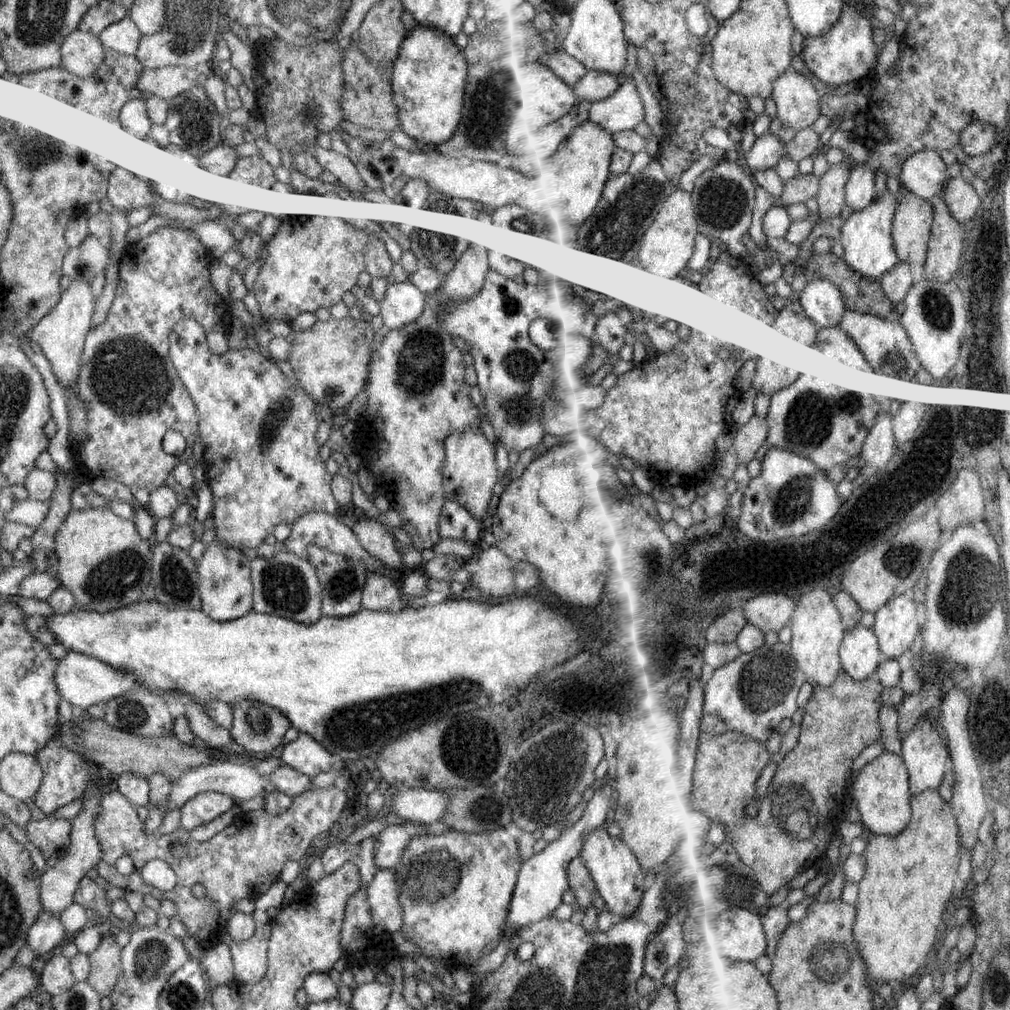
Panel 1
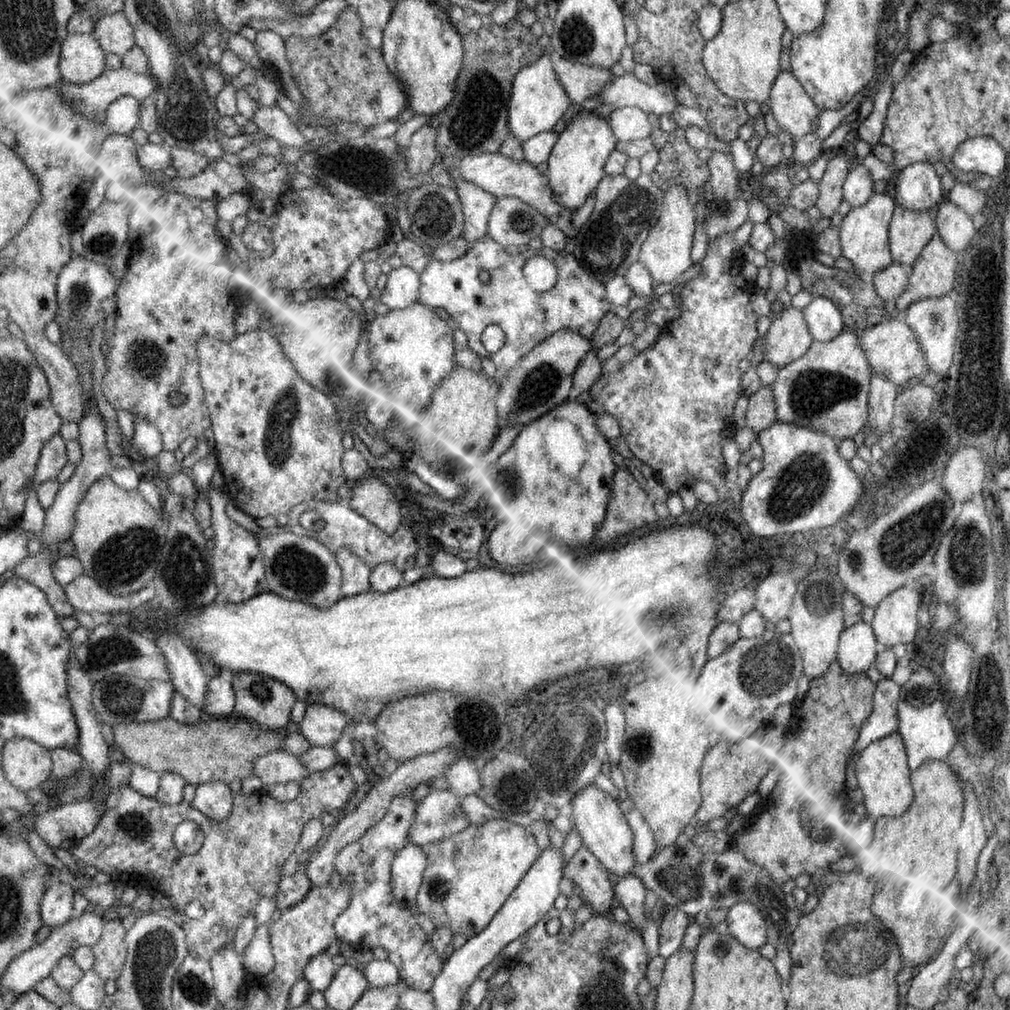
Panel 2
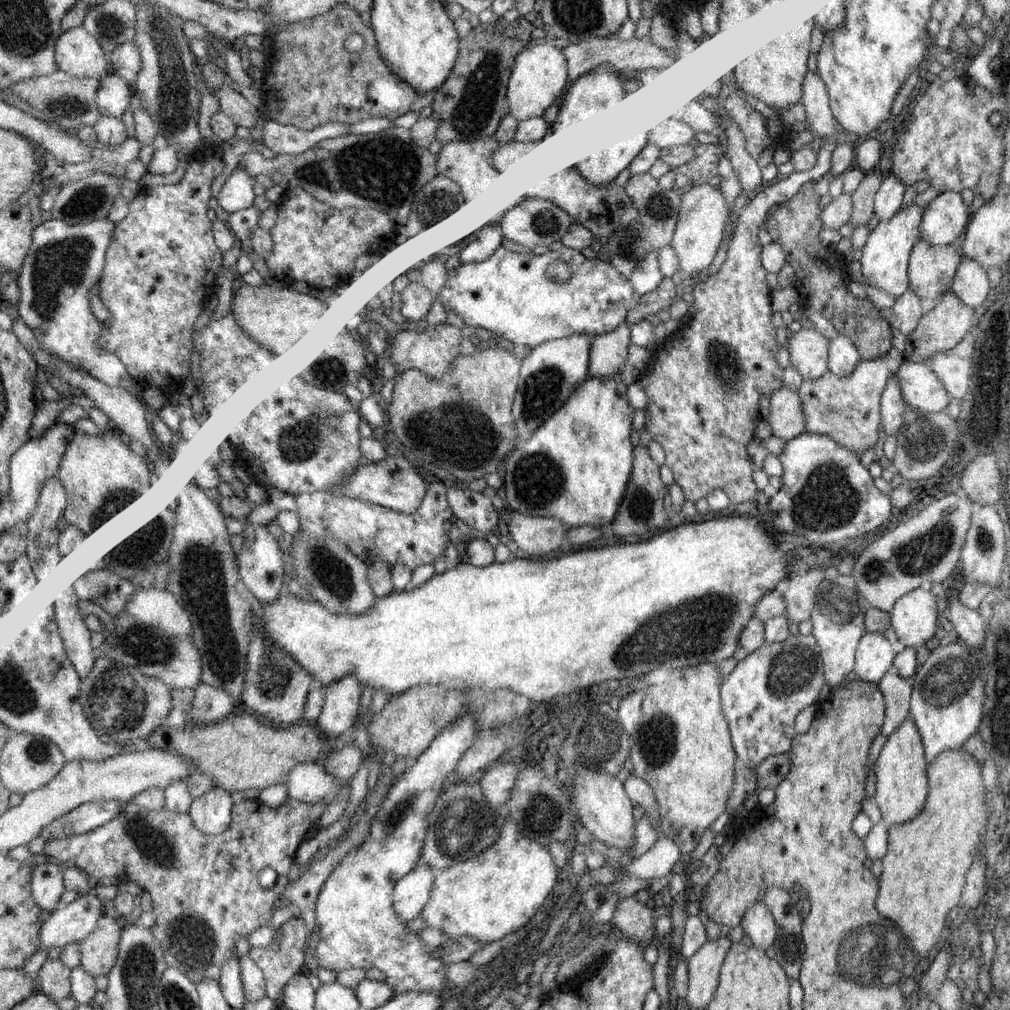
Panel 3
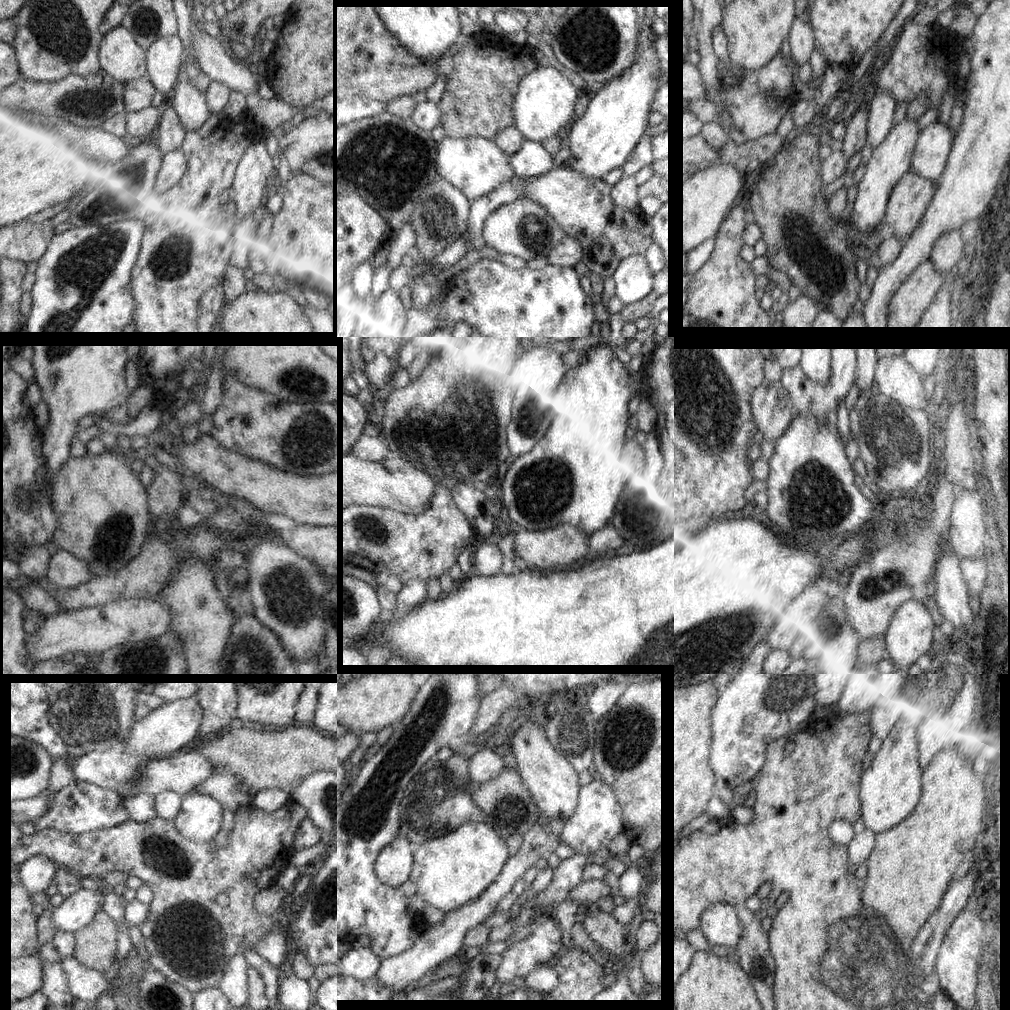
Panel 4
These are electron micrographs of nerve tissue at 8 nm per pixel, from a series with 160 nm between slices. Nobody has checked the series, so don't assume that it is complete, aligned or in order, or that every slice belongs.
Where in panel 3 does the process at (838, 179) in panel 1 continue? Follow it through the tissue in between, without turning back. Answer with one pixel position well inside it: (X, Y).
(863, 199)

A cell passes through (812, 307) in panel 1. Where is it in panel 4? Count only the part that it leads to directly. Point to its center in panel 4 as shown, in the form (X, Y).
(815, 360)

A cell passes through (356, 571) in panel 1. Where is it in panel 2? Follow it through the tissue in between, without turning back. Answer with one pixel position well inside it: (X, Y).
(357, 575)

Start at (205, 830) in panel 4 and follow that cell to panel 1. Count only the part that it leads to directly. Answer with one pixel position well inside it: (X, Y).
(201, 810)

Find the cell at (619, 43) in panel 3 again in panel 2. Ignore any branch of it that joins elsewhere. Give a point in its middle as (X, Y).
(580, 82)

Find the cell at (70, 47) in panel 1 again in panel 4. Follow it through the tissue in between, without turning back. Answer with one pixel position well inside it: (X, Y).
(121, 55)

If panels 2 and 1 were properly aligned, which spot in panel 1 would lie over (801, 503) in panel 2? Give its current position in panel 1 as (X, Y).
(803, 512)

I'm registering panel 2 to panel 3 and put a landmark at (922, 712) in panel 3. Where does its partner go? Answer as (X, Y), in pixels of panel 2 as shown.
(907, 711)

